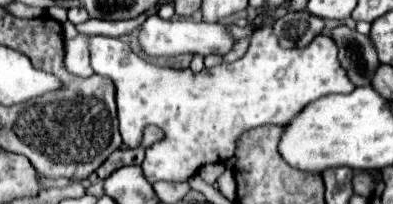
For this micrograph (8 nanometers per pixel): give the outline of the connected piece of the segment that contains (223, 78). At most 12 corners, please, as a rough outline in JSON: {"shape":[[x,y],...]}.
{"shape":[[319,34],[193,74],[89,36],[117,88],[122,143],[165,132],[141,164],[185,182],[245,130],[289,124],[355,86]]}

